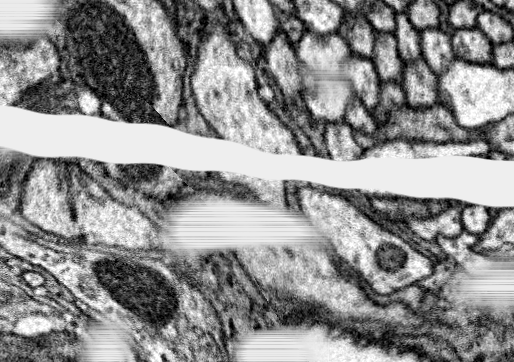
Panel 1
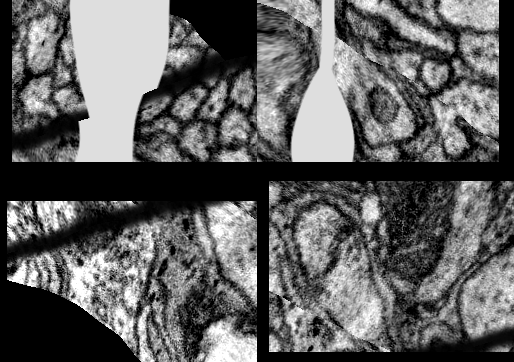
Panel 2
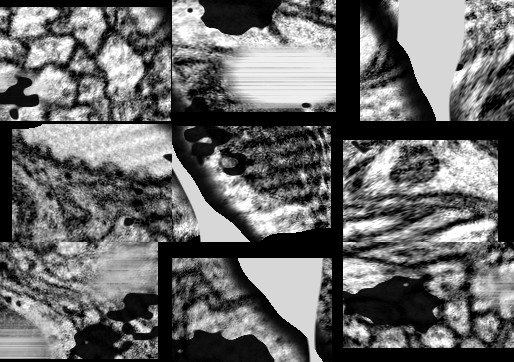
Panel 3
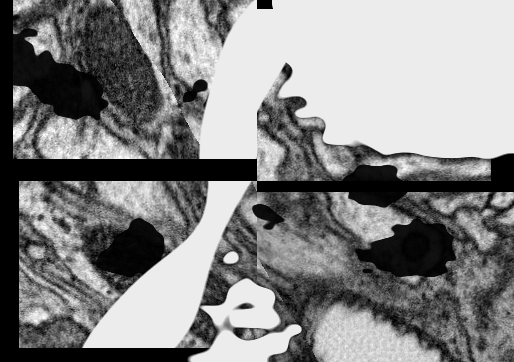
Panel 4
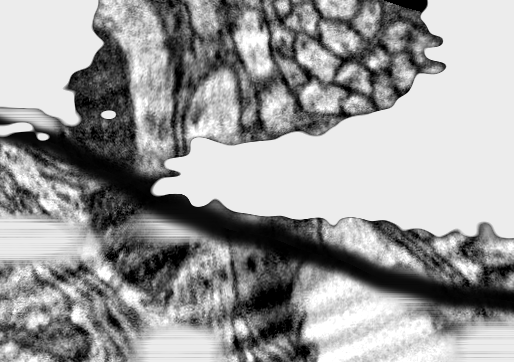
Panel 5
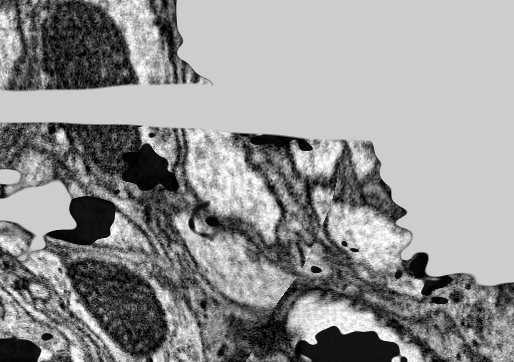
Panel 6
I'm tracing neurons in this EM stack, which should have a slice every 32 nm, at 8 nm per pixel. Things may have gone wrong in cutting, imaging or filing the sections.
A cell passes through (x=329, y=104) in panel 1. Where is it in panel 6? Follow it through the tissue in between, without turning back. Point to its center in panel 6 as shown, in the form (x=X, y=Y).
(x=319, y=155)

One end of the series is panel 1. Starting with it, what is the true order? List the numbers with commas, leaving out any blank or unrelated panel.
1, 2, 3, 4, 5, 6

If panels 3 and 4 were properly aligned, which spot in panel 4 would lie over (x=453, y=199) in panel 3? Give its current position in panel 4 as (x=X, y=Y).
(x=408, y=209)

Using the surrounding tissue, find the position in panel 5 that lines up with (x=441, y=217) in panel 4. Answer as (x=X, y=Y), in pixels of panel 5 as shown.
(x=422, y=244)

